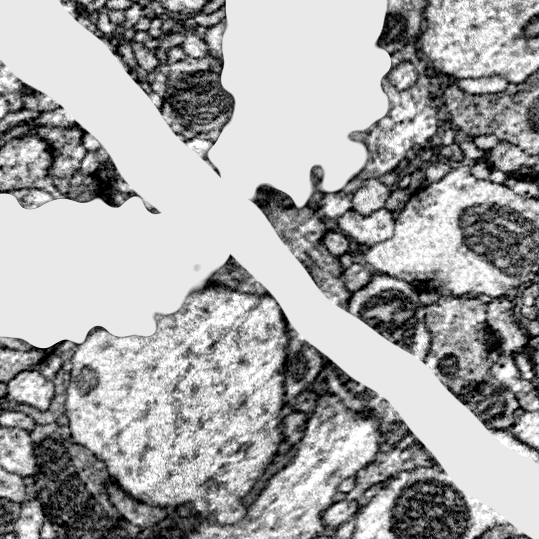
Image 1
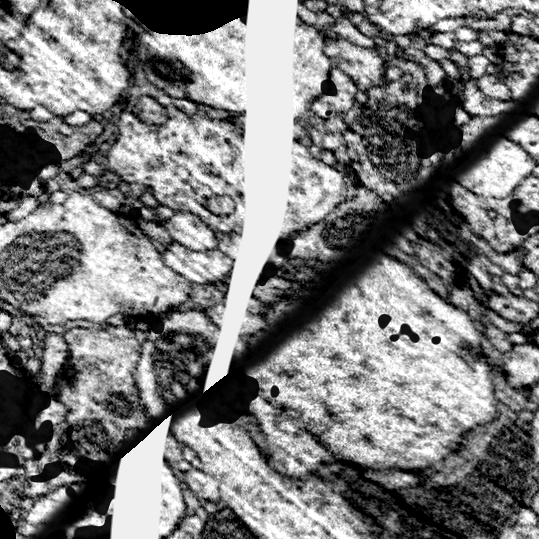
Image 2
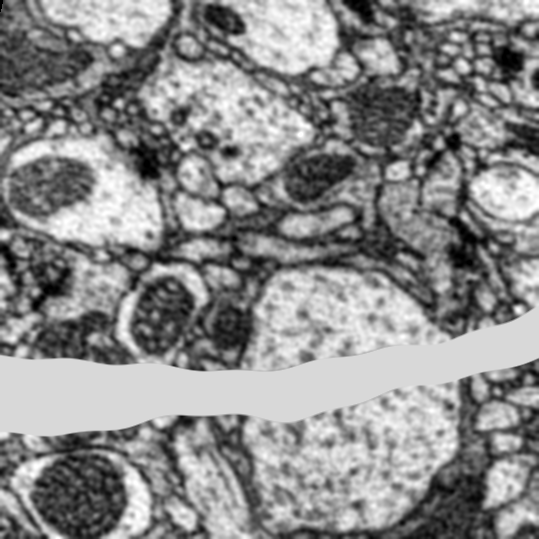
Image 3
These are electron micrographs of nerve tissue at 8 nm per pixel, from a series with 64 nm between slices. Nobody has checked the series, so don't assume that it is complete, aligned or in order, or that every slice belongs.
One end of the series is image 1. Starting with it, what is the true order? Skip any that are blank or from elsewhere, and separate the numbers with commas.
1, 2, 3

